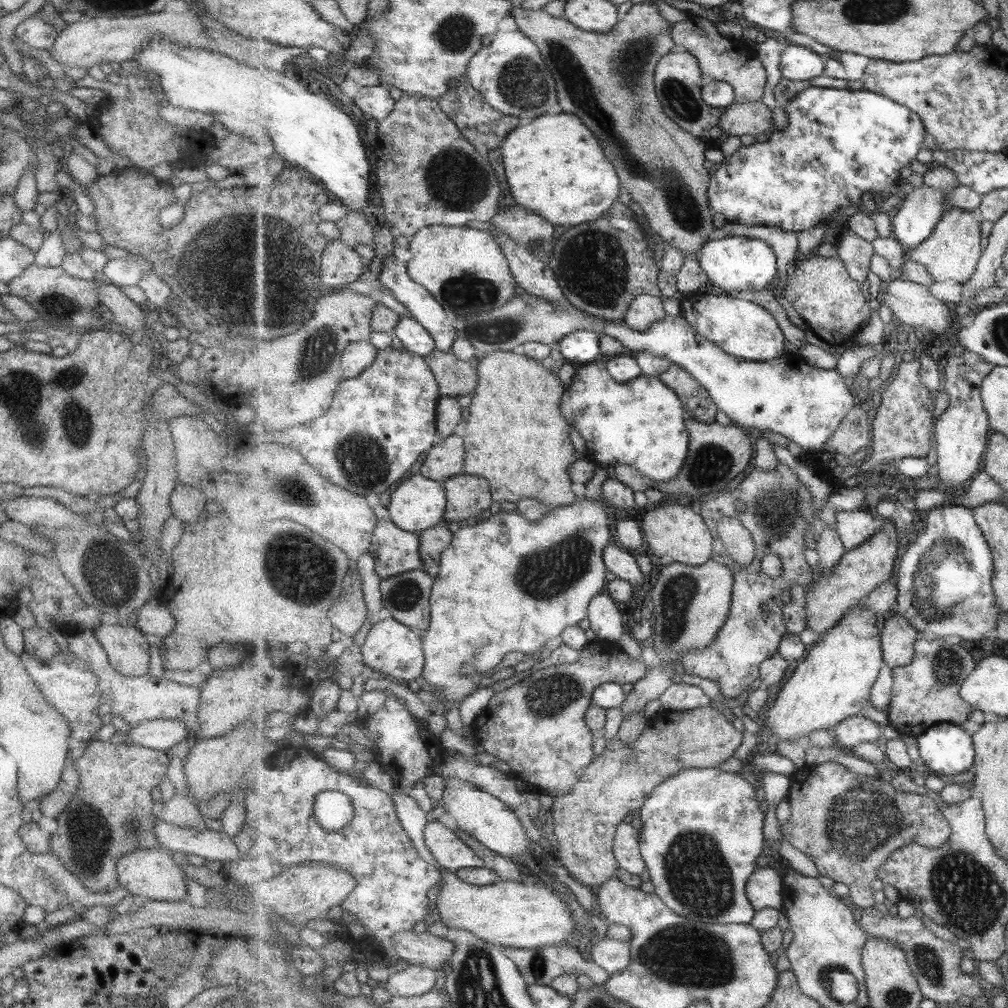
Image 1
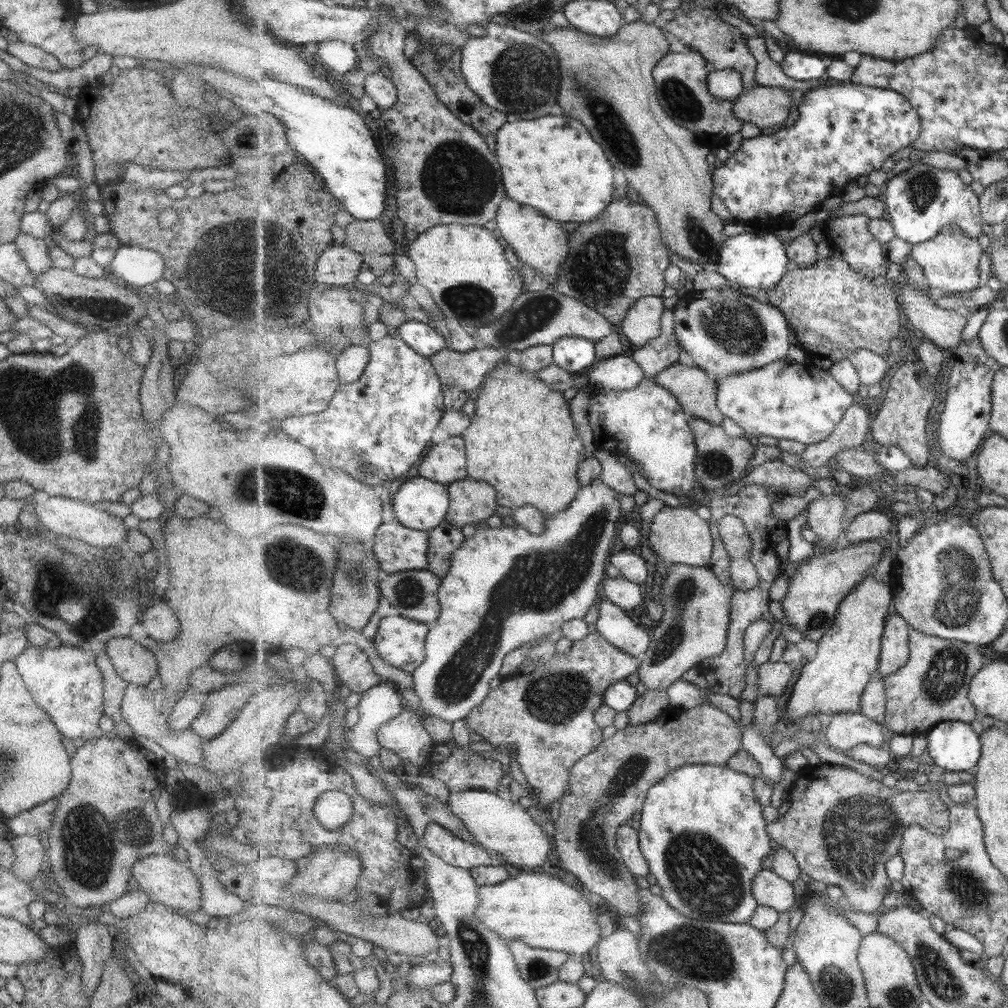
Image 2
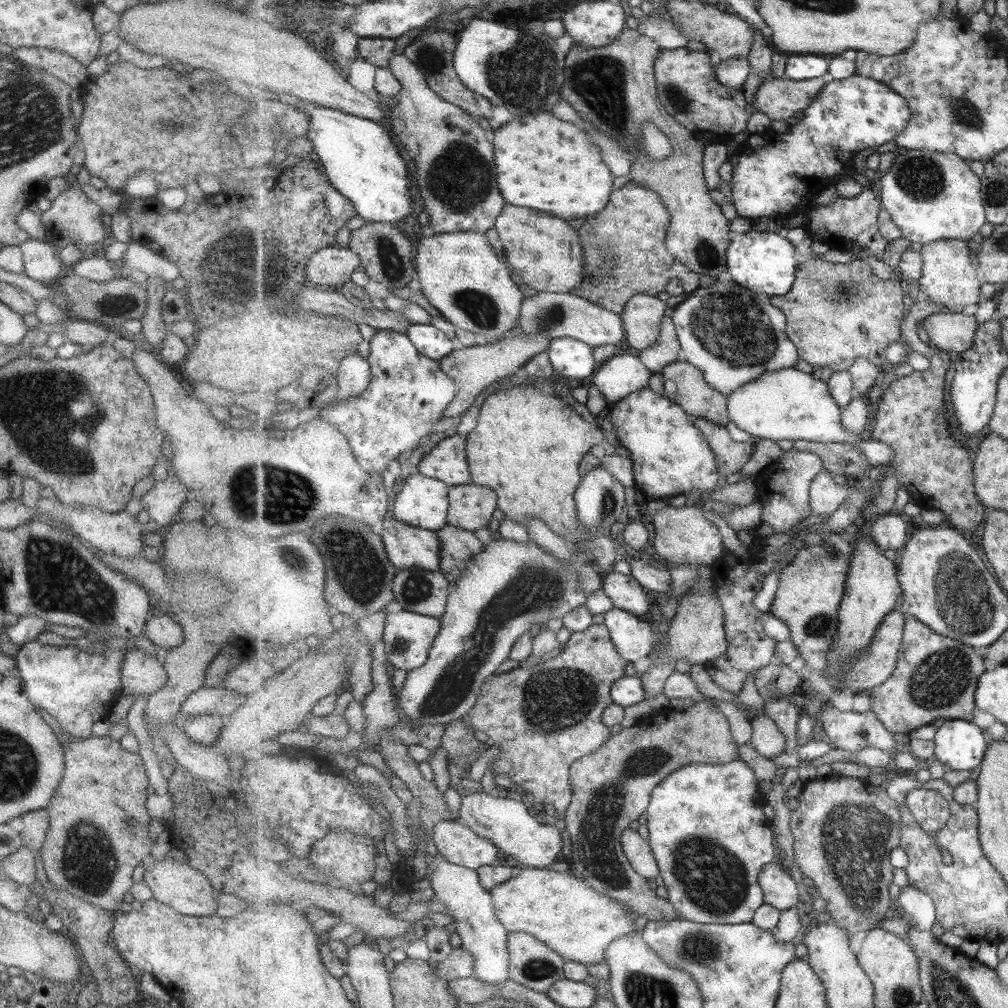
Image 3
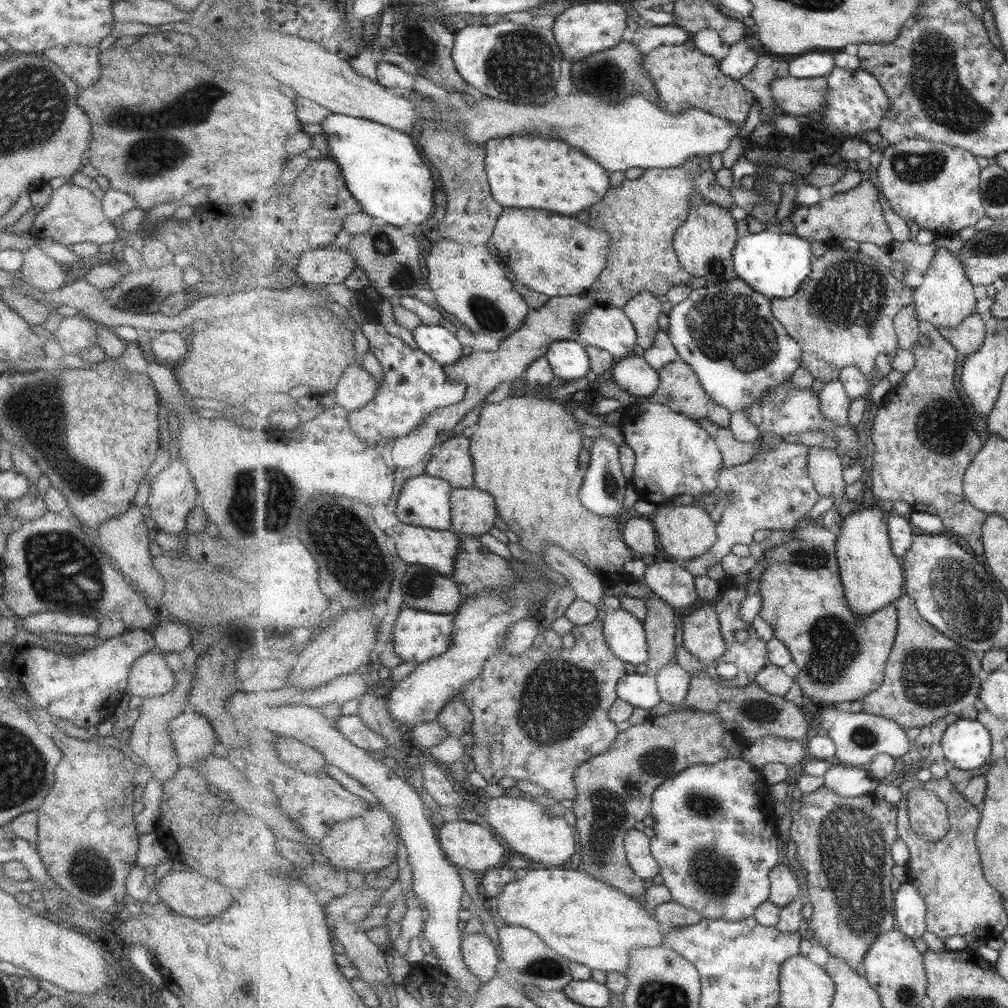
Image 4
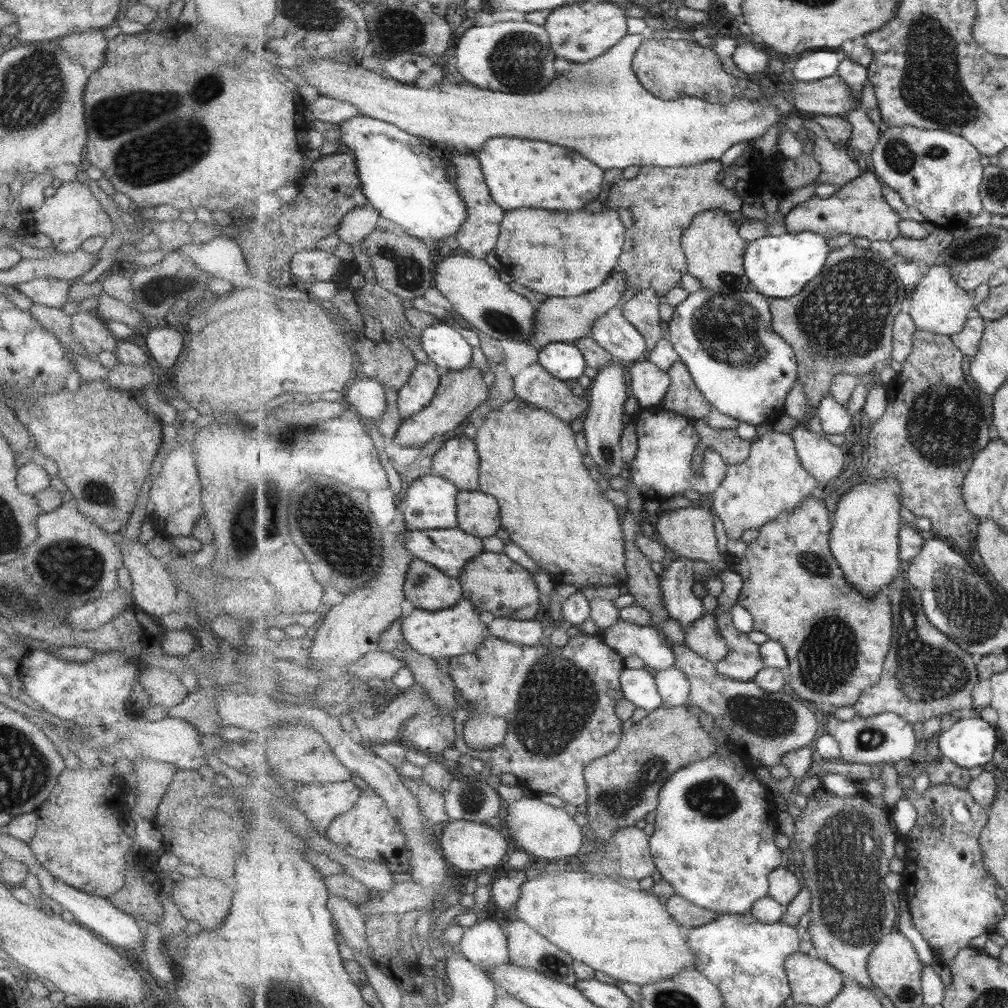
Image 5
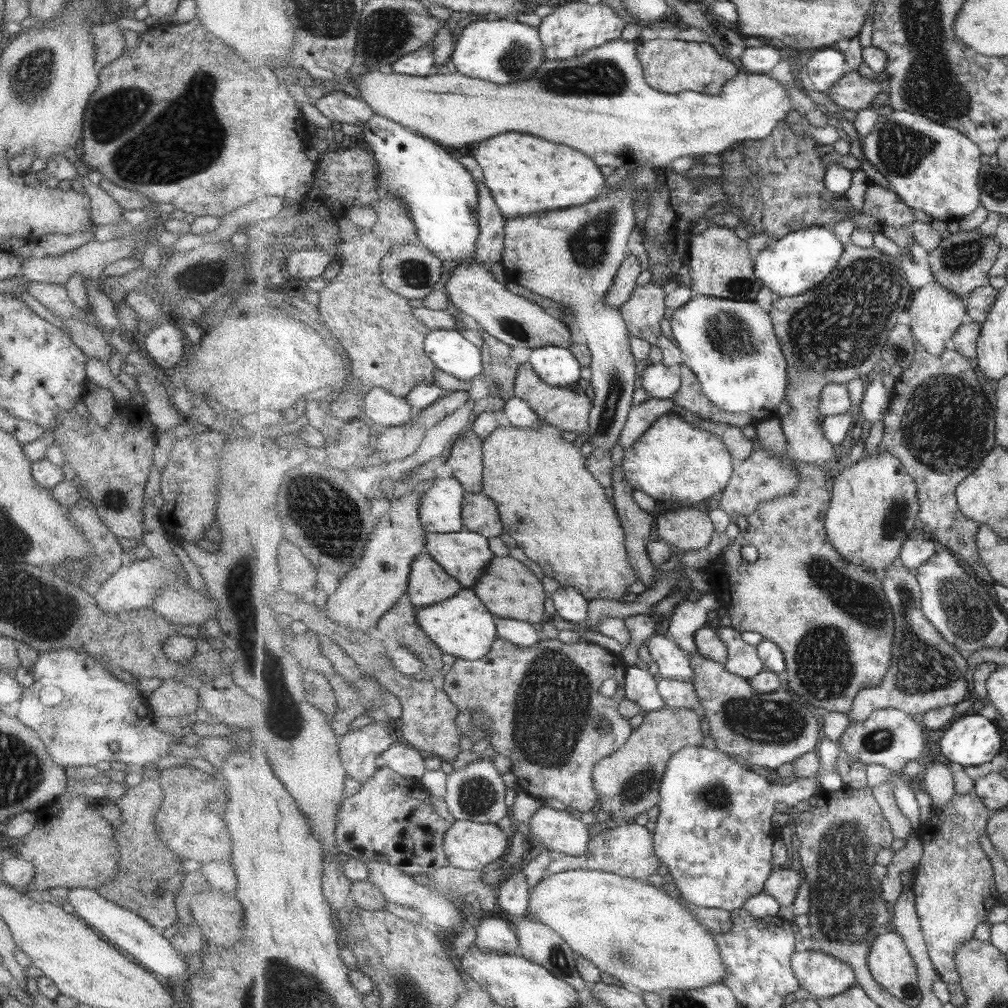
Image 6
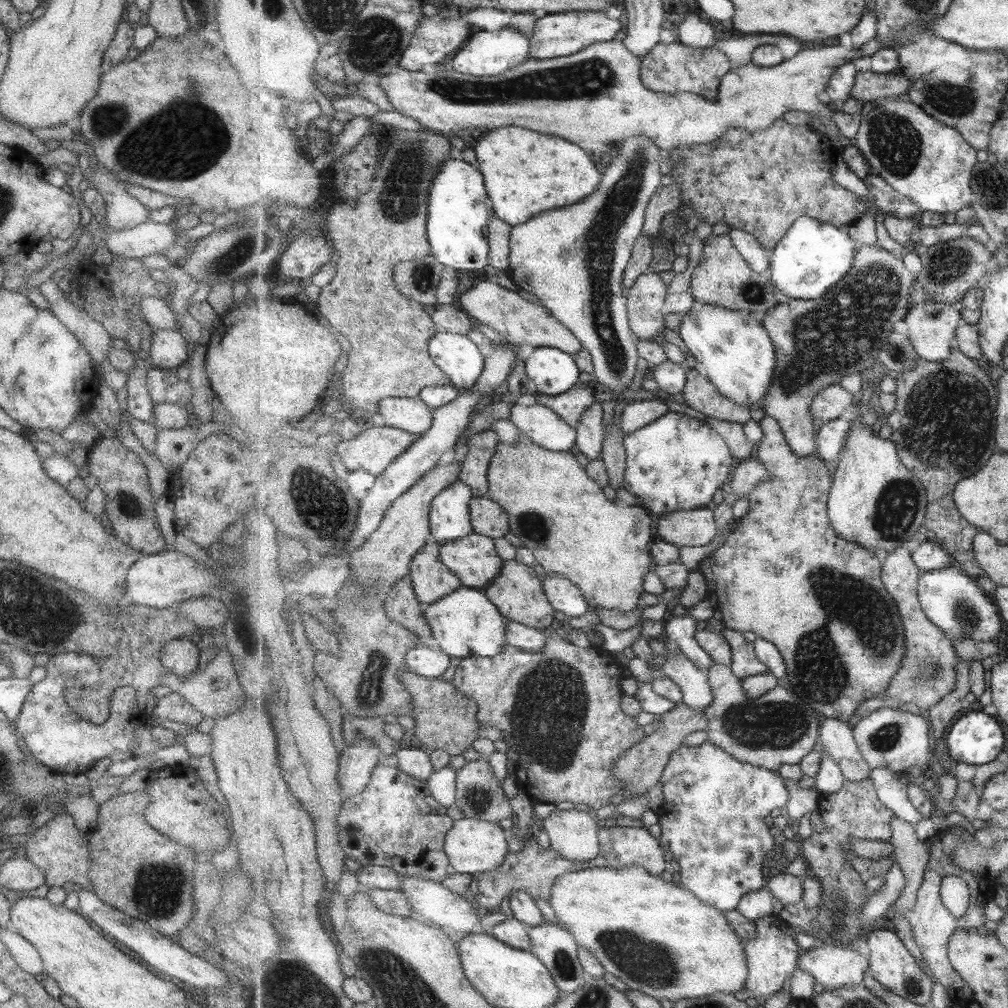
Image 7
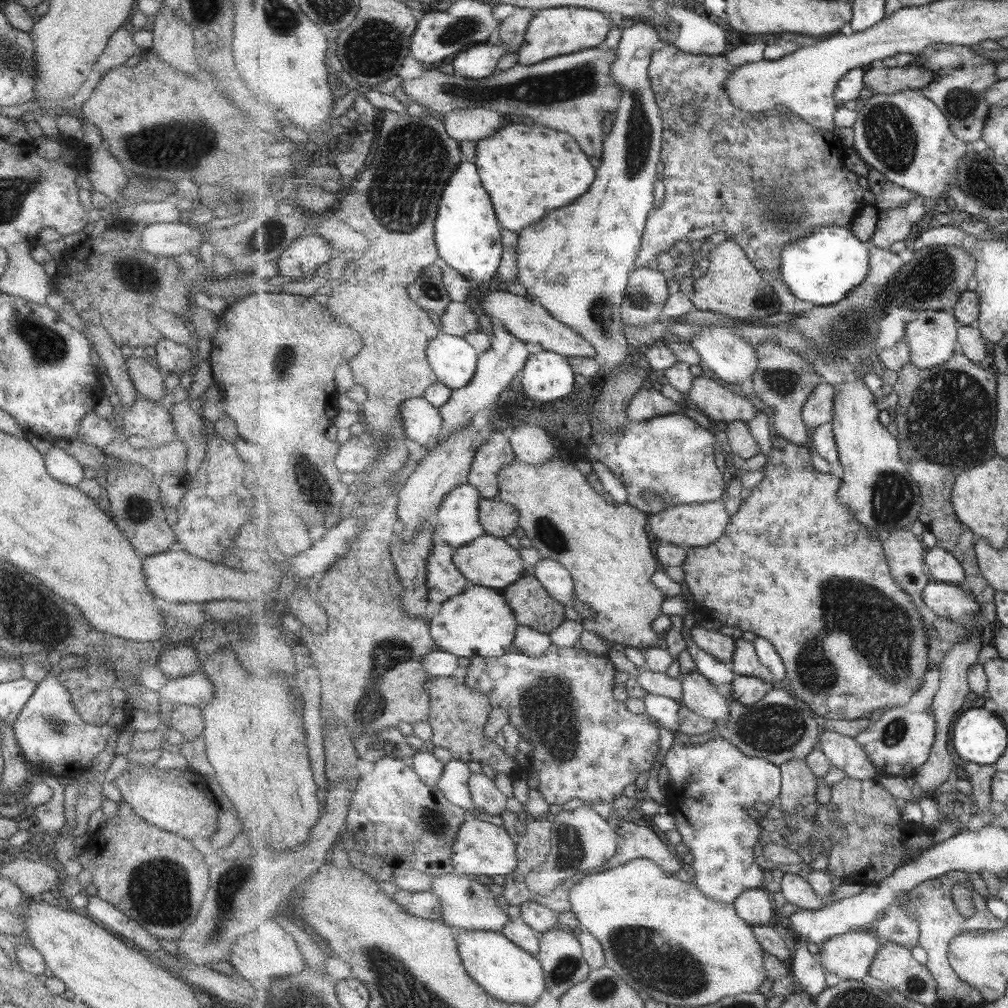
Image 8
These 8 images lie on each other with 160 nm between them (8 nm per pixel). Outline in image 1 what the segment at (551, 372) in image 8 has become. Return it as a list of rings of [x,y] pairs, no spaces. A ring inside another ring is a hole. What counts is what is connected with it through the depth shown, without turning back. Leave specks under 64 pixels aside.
[[[579,330],[562,339],[560,352],[568,363],[593,364],[602,356],[600,337],[595,332]]]

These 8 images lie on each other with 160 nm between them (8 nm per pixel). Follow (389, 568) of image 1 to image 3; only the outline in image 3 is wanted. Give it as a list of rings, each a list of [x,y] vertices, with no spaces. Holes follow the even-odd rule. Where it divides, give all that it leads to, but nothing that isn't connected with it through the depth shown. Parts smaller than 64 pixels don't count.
[[[392,518],[383,520],[381,535],[397,569],[418,567],[431,572],[441,571],[442,541],[437,532]]]

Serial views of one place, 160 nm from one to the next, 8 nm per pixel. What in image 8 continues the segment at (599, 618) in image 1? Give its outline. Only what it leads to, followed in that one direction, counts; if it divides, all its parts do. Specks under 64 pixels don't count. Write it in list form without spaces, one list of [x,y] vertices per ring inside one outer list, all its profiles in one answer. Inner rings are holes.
[[[697,669],[684,674],[681,681],[684,690],[682,704],[705,718],[712,718],[716,722],[726,721],[730,713],[728,699],[719,694],[716,684]]]

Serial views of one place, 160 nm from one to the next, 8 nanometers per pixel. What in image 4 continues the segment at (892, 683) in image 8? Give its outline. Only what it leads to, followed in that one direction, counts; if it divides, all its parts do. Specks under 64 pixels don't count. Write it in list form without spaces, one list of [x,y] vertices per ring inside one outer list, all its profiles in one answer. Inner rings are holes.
[[[806,519],[800,520],[800,524],[791,530],[793,533],[797,533],[795,537],[788,540],[786,543],[780,544],[778,547],[772,547],[764,551],[765,560],[768,566],[761,575],[759,582],[755,585],[755,590],[759,591],[762,598],[762,607],[759,611],[759,616],[766,622],[771,624],[775,636],[782,640],[792,652],[795,664],[799,664],[799,676],[797,676],[796,682],[801,684],[801,688],[805,690],[805,694],[809,698],[821,698],[823,702],[845,702],[847,705],[853,701],[863,699],[865,696],[870,695],[871,692],[881,688],[884,680],[886,679],[886,668],[889,657],[898,638],[898,626],[899,626],[899,613],[898,608],[895,605],[890,605],[882,608],[881,611],[877,611],[872,616],[856,616],[854,612],[849,608],[847,603],[846,592],[844,591],[844,584],[842,583],[842,576],[840,572],[840,564],[838,563],[838,537],[837,534],[833,534],[831,530],[823,528],[818,522],[818,519],[807,521]]]

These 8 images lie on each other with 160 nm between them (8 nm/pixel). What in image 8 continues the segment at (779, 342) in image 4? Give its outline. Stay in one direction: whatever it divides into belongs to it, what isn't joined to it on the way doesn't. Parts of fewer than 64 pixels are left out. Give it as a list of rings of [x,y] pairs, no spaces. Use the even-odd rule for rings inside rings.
[[[723,326],[703,327],[703,332],[699,336],[695,336],[690,344],[701,355],[701,359],[707,365],[707,368],[712,370],[725,383],[741,387],[752,385],[753,378],[755,378],[760,365],[759,356],[757,356],[758,348],[751,346],[751,342],[745,340],[743,335],[737,334],[733,328],[723,328]]]

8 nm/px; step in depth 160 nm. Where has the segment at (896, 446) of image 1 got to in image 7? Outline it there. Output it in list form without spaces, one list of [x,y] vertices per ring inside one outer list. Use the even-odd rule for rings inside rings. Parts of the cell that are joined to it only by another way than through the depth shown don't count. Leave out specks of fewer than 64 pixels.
[[[956,347],[951,358],[943,362],[931,362],[920,357],[918,365],[913,370],[898,375],[897,385],[895,392],[897,408],[887,418],[887,423],[892,427],[890,439],[897,445],[903,464],[922,480],[926,488],[929,509],[924,524],[928,530],[934,532],[936,541],[949,551],[950,556],[960,564],[964,572],[976,580],[986,591],[986,595],[995,601],[999,586],[982,568],[974,549],[975,537],[981,530],[962,515],[954,499],[954,490],[959,480],[977,474],[999,452],[996,443],[998,388],[995,390],[989,376]]]

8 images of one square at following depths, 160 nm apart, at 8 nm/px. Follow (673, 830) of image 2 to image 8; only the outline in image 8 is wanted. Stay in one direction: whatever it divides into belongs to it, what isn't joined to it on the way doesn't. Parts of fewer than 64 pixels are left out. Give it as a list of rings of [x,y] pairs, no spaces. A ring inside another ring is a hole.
[[[718,736],[700,745],[682,744],[675,740],[666,752],[663,760],[668,769],[667,797],[670,799],[669,811],[677,821],[677,832],[682,843],[693,856],[692,868],[694,882],[701,892],[711,900],[734,903],[745,891],[764,888],[765,870],[757,864],[756,847],[763,836],[763,828],[754,820],[747,808],[755,802],[771,807],[777,803],[782,792],[782,768],[765,758],[747,756],[734,744]]]

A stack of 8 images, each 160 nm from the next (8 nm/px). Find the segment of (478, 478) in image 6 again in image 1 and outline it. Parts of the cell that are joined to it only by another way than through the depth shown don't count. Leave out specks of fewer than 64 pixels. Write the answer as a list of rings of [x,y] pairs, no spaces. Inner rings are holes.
[[[462,432],[443,437],[428,452],[420,473],[433,480],[444,482],[464,472],[466,444]]]

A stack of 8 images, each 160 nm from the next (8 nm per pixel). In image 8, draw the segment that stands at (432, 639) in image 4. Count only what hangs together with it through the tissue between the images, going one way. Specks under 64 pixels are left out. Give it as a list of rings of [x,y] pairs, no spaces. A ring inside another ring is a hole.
[[[481,585],[467,586],[463,594],[442,604],[430,622],[430,633],[441,651],[472,659],[475,656],[501,657],[514,649],[515,633],[519,626],[515,613],[500,590]]]

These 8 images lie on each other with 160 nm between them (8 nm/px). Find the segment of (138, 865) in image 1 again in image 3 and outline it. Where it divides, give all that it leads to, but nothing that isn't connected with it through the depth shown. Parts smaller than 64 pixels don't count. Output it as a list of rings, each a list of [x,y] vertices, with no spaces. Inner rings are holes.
[[[182,857],[172,860],[164,858],[159,862],[147,859],[144,866],[142,882],[149,887],[152,898],[157,902],[187,916],[209,916],[216,912],[217,903],[214,896],[217,891],[210,885],[209,879],[188,866]]]

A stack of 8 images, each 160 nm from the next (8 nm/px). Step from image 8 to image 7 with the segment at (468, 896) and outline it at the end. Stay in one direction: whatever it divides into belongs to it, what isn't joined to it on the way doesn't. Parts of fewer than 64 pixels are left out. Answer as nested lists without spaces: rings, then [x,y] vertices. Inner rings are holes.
[[[403,877],[400,890],[408,898],[412,909],[416,914],[421,914],[425,918],[429,918],[431,922],[435,922],[438,926],[447,926],[459,932],[469,932],[469,934],[477,933],[480,930],[479,916],[476,909],[473,909],[473,901],[461,895],[451,892],[449,888],[443,886],[439,881],[431,881],[419,878]]]

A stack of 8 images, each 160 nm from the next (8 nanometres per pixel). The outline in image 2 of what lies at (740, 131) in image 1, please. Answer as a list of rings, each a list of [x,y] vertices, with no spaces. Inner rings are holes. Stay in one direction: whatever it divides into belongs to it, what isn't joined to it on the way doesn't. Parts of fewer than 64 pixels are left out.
[[[757,86],[743,93],[734,102],[735,117],[744,124],[757,124],[759,128],[783,125],[789,118],[791,95],[800,104],[800,98],[806,92],[794,92],[786,88]]]

